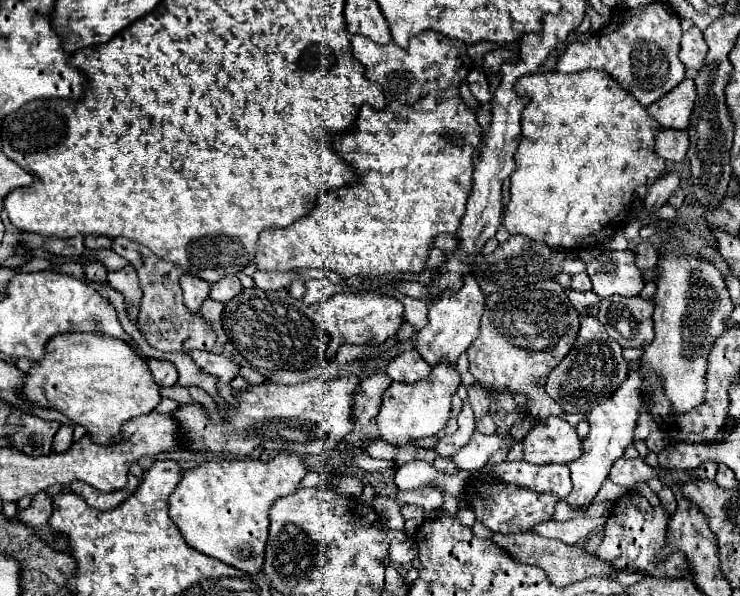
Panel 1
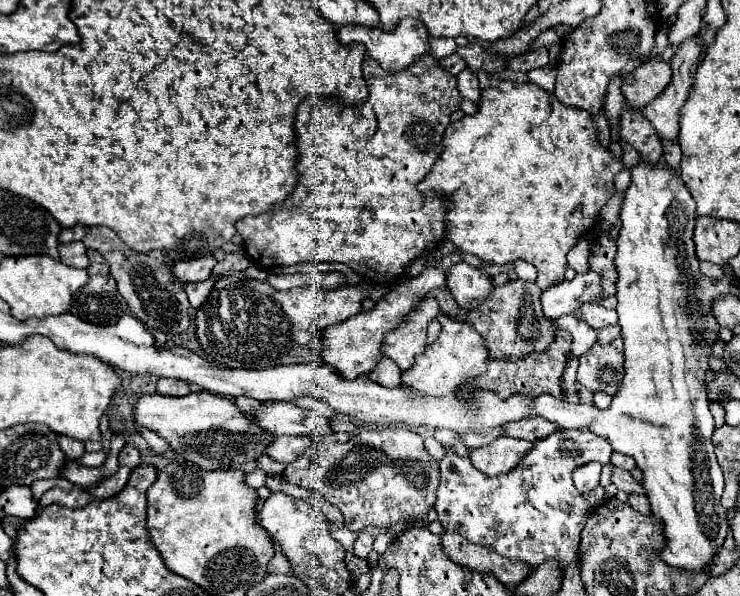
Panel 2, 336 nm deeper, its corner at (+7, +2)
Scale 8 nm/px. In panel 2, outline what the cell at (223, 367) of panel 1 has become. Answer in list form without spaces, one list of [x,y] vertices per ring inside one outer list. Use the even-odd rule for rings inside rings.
[[[235,397],[233,399],[237,407],[245,413],[251,413],[257,423],[273,433],[273,435],[325,435],[333,433],[329,419],[321,417],[313,411],[299,409],[293,403],[273,401],[267,405],[261,405],[255,399],[249,397]]]

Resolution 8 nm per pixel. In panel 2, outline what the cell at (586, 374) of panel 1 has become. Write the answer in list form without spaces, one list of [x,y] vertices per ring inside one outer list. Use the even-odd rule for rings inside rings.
[[[595,343],[585,355],[579,357],[577,383],[589,391],[603,391],[615,395],[623,379],[623,353],[613,345]]]

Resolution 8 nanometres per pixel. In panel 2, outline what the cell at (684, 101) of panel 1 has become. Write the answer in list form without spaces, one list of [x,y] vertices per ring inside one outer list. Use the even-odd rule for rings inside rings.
[[[651,59],[631,73],[631,83],[629,77],[625,77],[621,91],[627,103],[631,103],[635,109],[643,109],[667,89],[671,75],[673,73],[669,63],[661,59]]]

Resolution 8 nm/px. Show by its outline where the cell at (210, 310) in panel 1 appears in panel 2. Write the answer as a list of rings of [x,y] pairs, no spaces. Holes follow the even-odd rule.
[[[207,279],[207,281],[201,281],[201,283],[187,283],[185,293],[189,297],[191,307],[201,307],[201,303],[209,295],[211,287],[213,287],[213,279]]]

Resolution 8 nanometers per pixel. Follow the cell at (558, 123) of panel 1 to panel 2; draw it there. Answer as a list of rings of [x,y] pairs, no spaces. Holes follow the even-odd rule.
[[[501,81],[485,89],[477,113],[465,115],[447,127],[445,151],[419,183],[421,191],[435,189],[451,201],[445,217],[447,237],[463,253],[473,253],[495,265],[515,259],[529,261],[537,267],[537,285],[541,289],[563,281],[567,251],[597,223],[599,211],[615,193],[615,175],[625,169],[623,161],[599,143],[593,119],[583,109],[561,105],[553,93],[545,93],[533,83]]]

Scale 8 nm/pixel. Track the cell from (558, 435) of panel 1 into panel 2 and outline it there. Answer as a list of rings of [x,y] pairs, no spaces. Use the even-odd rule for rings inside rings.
[[[501,436],[491,445],[471,451],[471,461],[481,473],[493,477],[509,473],[531,449],[532,444],[528,440]]]

